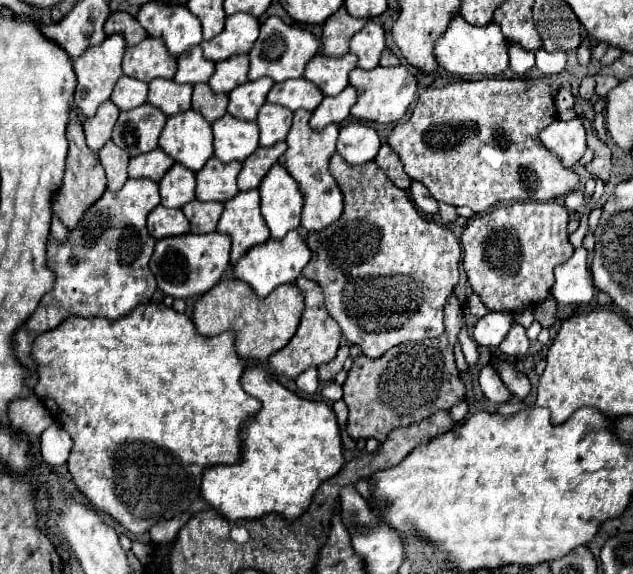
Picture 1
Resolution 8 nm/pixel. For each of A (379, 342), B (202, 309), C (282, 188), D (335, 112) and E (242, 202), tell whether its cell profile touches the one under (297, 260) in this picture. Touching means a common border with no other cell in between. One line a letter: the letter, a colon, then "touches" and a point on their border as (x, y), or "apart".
A: touches (309, 251)
B: touches (255, 294)
C: touches (284, 235)
D: apart
E: touches (249, 249)

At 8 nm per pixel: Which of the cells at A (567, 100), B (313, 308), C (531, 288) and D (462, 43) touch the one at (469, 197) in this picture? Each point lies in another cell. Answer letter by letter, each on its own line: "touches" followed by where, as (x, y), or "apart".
A: touches (554, 103)
B: apart
C: touches (515, 201)
D: touches (480, 76)

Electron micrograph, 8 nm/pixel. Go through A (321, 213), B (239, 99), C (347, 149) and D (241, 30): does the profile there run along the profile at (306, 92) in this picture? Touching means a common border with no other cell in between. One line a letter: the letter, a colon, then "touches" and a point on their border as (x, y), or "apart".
A: touches (303, 109)
B: touches (269, 91)
C: apart
D: apart

